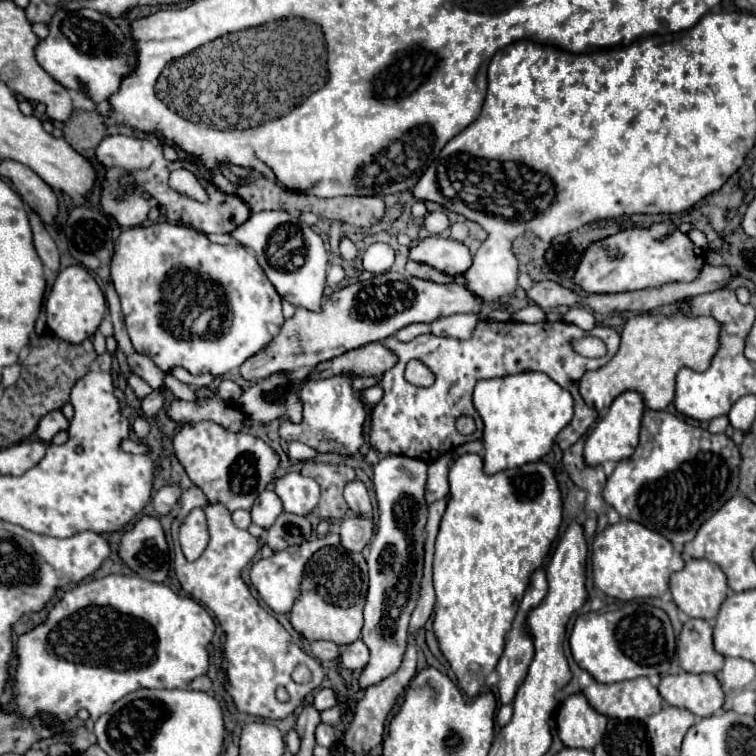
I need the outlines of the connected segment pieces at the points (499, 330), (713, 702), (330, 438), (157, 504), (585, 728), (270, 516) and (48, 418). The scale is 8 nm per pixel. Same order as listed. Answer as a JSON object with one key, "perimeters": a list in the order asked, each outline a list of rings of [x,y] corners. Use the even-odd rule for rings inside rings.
{"perimeters":[[[[484,320],[480,322],[480,326],[476,326],[472,338],[468,340],[422,334],[410,342],[400,342],[396,336],[388,336],[384,340],[384,346],[388,346],[388,350],[392,350],[398,356],[398,364],[392,370],[384,372],[384,378],[378,382],[378,386],[384,390],[384,396],[376,406],[372,406],[370,412],[370,434],[368,434],[370,446],[382,456],[404,454],[410,458],[420,458],[426,464],[432,464],[440,456],[456,450],[458,446],[482,438],[482,420],[472,406],[472,390],[478,380],[500,378],[500,376],[510,376],[520,372],[544,374],[544,370],[548,370],[548,376],[574,396],[574,418],[556,436],[558,446],[562,450],[568,450],[588,432],[588,426],[594,426],[598,420],[598,412],[588,408],[580,396],[578,390],[580,378],[584,376],[584,372],[598,370],[600,366],[610,362],[612,356],[618,352],[618,344],[620,344],[618,332],[606,326],[596,326],[594,330],[586,332],[568,322],[524,324],[514,320],[508,322]],[[584,336],[598,336],[600,340],[604,340],[608,348],[606,356],[602,358],[580,356],[572,348],[572,340],[580,340]],[[410,360],[420,360],[434,372],[436,382],[430,388],[418,388],[406,382],[404,368]],[[464,414],[472,416],[478,426],[476,432],[470,436],[460,436],[454,428],[456,420]]],[[[670,674],[658,686],[670,706],[692,710],[698,716],[712,716],[724,704],[724,690],[714,674]]],[[[332,376],[326,380],[308,380],[300,390],[302,400],[302,422],[294,424],[284,418],[280,422],[280,438],[286,442],[298,440],[314,448],[318,454],[356,454],[362,446],[362,424],[366,420],[360,392],[352,390],[348,376]]],[[[168,484],[168,486],[162,486],[152,496],[152,504],[154,504],[154,508],[156,508],[158,514],[168,514],[178,504],[178,500],[176,500],[178,490],[182,490],[178,484]]],[[[580,692],[570,694],[562,702],[556,724],[558,724],[558,736],[564,742],[564,746],[568,746],[568,748],[592,750],[607,732],[607,717],[604,714],[596,714],[596,710],[592,710],[592,706],[588,706],[588,702],[584,702],[584,694],[580,694]]],[[[264,490],[264,494],[260,494],[252,506],[252,522],[262,528],[270,528],[280,512],[282,512],[282,506],[276,492]]],[[[52,410],[40,420],[36,434],[38,434],[40,440],[50,442],[58,432],[68,430],[68,426],[70,426],[70,420],[62,414],[62,410]]]]}

